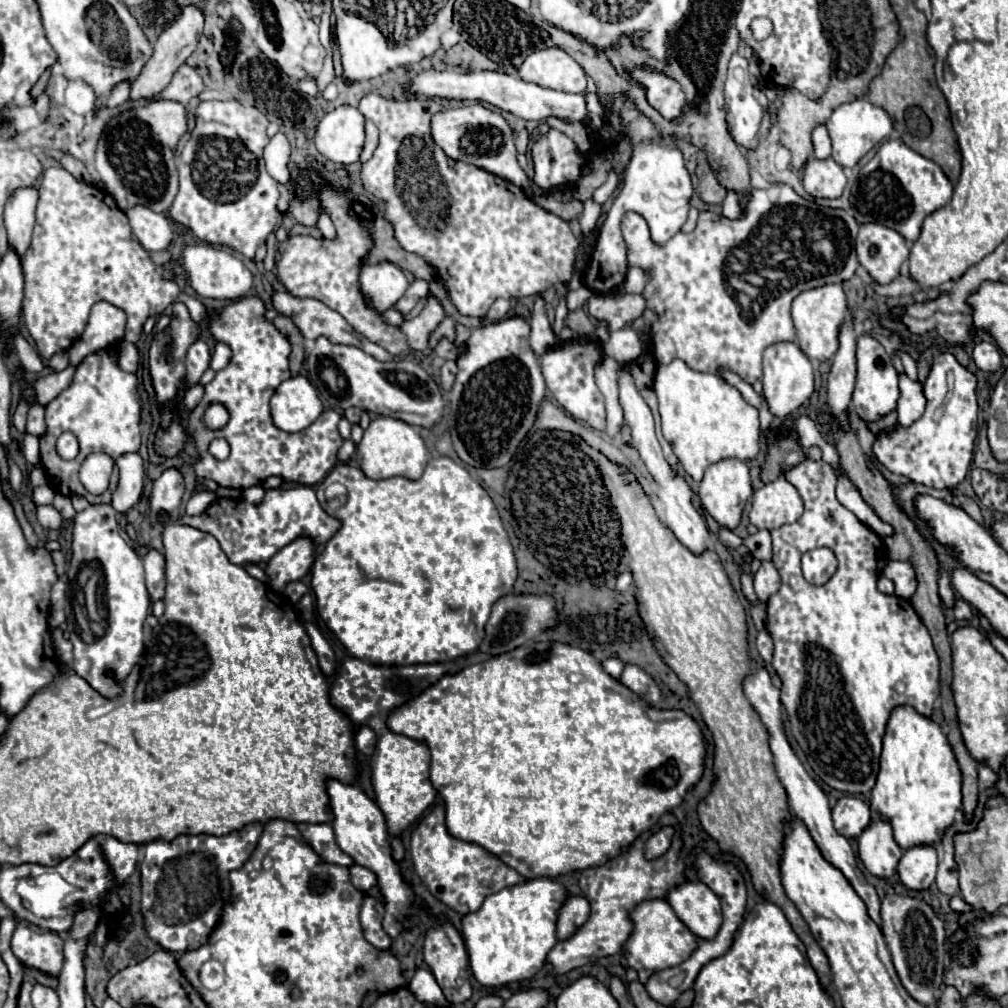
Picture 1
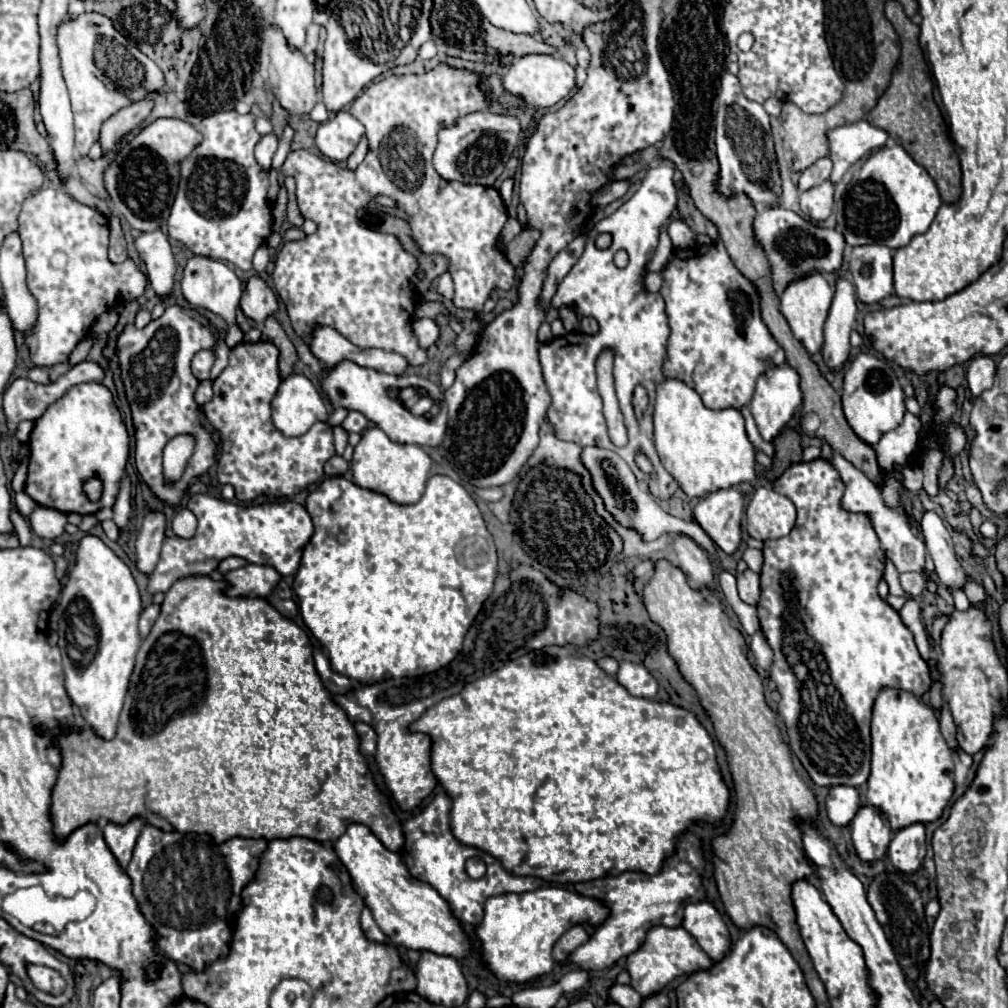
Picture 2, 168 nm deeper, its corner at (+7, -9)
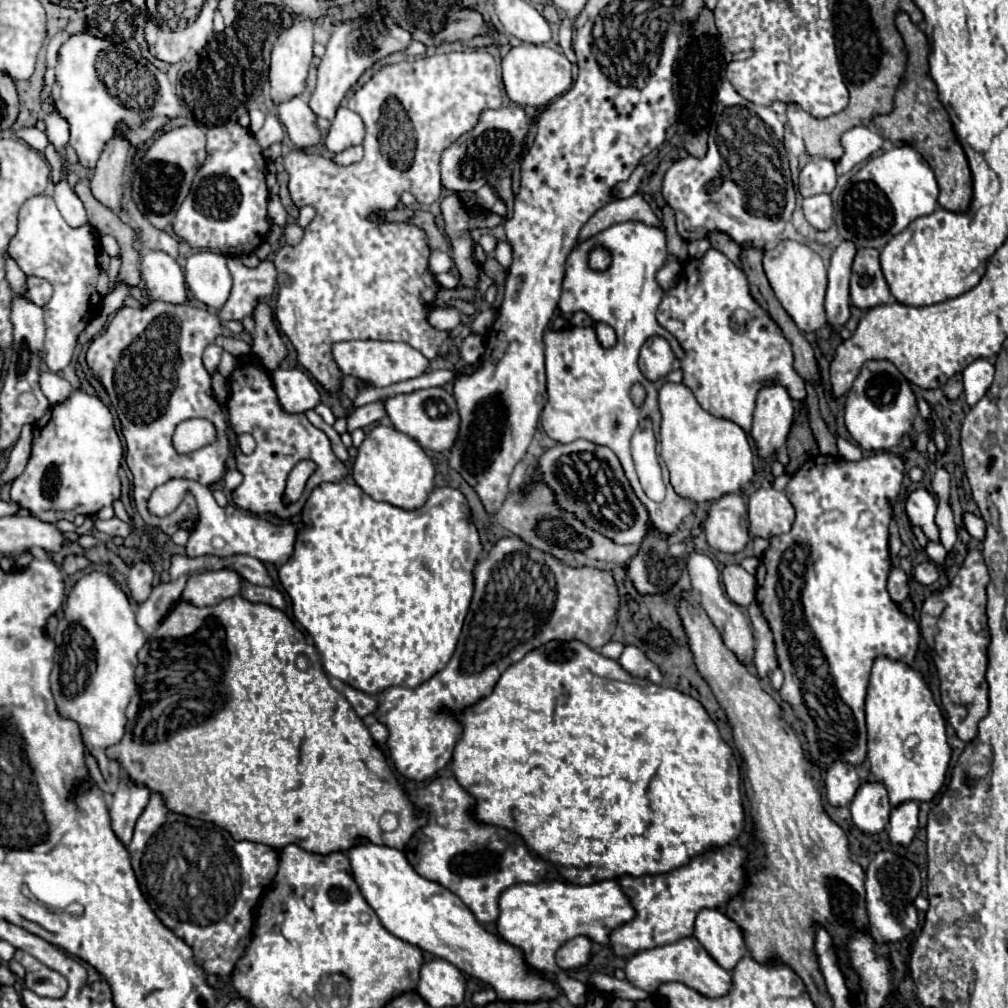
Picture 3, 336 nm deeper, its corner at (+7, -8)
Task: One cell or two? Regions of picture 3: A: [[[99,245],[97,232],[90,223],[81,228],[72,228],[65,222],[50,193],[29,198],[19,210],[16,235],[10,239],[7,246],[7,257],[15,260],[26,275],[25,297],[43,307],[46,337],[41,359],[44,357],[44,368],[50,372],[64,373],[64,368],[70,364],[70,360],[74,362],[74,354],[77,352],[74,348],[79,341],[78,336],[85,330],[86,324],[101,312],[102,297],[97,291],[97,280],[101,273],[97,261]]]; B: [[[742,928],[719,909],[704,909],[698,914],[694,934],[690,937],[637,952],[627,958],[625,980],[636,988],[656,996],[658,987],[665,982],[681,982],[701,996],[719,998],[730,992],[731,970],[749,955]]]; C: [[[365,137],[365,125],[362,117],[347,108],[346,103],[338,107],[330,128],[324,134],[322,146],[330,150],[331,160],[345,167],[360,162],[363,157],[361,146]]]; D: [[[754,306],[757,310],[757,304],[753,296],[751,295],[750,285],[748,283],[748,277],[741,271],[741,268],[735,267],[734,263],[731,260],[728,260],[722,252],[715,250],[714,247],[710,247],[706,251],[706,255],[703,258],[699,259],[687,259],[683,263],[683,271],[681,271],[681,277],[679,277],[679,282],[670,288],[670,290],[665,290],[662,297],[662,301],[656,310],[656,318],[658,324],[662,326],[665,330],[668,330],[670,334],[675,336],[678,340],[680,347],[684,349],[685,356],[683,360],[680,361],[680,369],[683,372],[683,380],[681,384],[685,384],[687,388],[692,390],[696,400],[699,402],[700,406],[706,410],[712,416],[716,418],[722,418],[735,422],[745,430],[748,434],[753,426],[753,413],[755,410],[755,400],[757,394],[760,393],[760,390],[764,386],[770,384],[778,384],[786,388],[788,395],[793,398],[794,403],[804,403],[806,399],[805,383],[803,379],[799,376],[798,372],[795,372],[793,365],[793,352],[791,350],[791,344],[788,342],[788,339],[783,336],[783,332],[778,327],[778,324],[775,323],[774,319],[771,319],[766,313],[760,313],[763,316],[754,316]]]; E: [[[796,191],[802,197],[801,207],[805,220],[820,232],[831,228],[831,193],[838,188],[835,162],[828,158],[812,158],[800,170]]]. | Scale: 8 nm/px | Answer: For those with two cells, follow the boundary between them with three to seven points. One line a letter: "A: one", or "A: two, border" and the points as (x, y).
A: two, border (26, 276), (35, 275), (45, 279), (50, 284), (52, 294), (43, 307)
B: two, border (693, 934), (705, 951), (719, 965), (730, 971)
C: two, border (360, 145), (352, 145), (331, 155)
D: one
E: two, border (830, 195), (828, 193), (815, 193), (802, 198)

